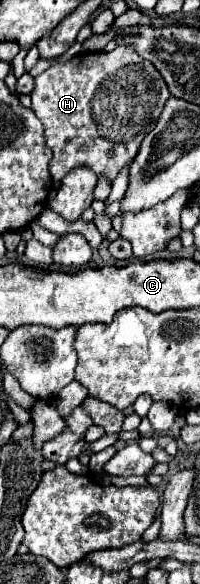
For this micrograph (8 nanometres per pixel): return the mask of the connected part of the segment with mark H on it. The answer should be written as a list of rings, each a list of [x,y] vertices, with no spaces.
[[[117,45],[111,53],[79,53],[65,63],[51,65],[35,79],[35,91],[31,93],[31,99],[35,115],[45,127],[47,145],[53,151],[53,159],[49,163],[53,181],[61,181],[71,169],[83,165],[91,167],[99,177],[107,175],[109,179],[115,179],[119,169],[137,155],[141,141],[155,127],[169,97],[171,93],[161,73],[151,65],[151,61],[139,57],[129,45]]]

